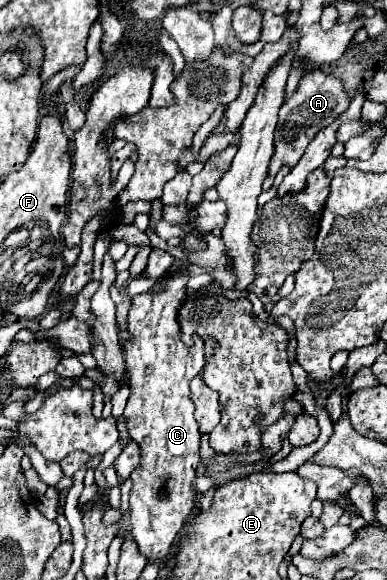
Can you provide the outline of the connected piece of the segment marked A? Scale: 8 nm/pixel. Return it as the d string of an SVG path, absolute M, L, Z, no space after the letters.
M308 70L302 76L296 94L288 102L282 104L280 114L278 114L278 126L274 132L274 156L270 160L268 176L264 180L266 190L274 184L274 178L284 164L294 168L300 162L302 154L306 152L306 148L312 142L312 138L316 136L316 132L320 128L324 128L326 124L330 124L340 112L344 112L348 108L348 104L350 104L350 98L344 92L342 82L338 78L328 76L322 70Z

